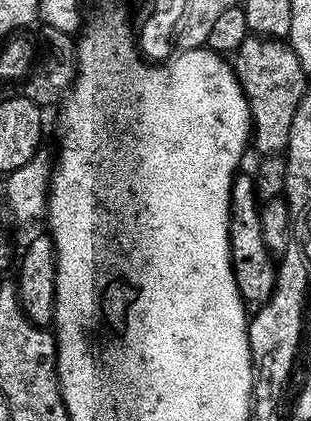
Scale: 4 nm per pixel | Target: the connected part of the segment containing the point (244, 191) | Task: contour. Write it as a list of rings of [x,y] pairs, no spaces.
[[[237,174],[232,177],[232,203],[228,210],[228,241],[230,258],[240,297],[249,305],[259,306],[272,296],[278,275],[273,253],[269,252],[260,233],[261,201],[256,195],[256,182],[251,175]]]

